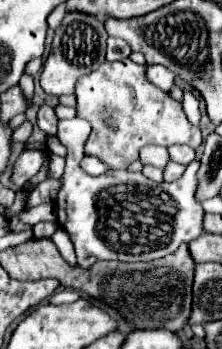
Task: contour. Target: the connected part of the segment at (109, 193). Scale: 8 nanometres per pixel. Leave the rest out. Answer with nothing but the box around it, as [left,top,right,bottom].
[56,117,204,267]

